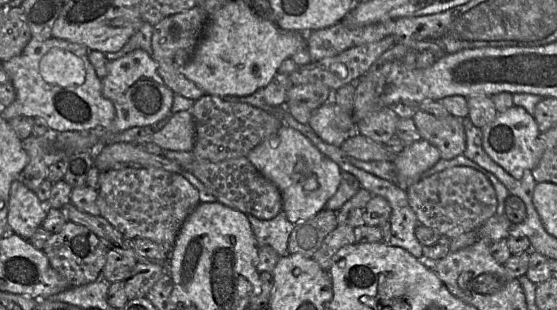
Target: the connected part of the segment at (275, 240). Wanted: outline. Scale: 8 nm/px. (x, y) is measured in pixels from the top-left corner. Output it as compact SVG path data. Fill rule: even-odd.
M283 211L270 220L262 220L252 215L247 215L247 217L259 247L269 245L280 256L289 253L288 240L294 224L287 219Z

